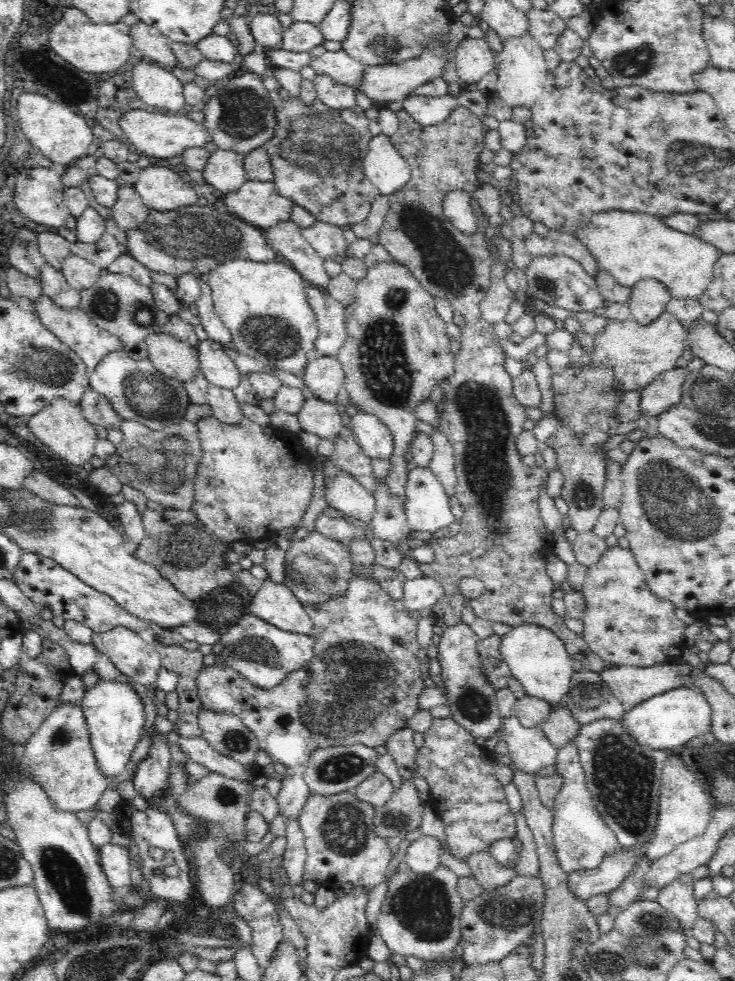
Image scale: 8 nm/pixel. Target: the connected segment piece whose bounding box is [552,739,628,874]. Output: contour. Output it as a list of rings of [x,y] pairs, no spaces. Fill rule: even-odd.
[[[574,739],[558,749],[556,760],[556,770],[562,777],[563,783],[555,798],[552,836],[558,865],[562,867],[562,871],[570,874],[582,869],[598,868],[612,854],[628,852],[628,849],[618,844],[614,831],[606,824],[594,806],[592,793],[587,787],[585,772]]]

